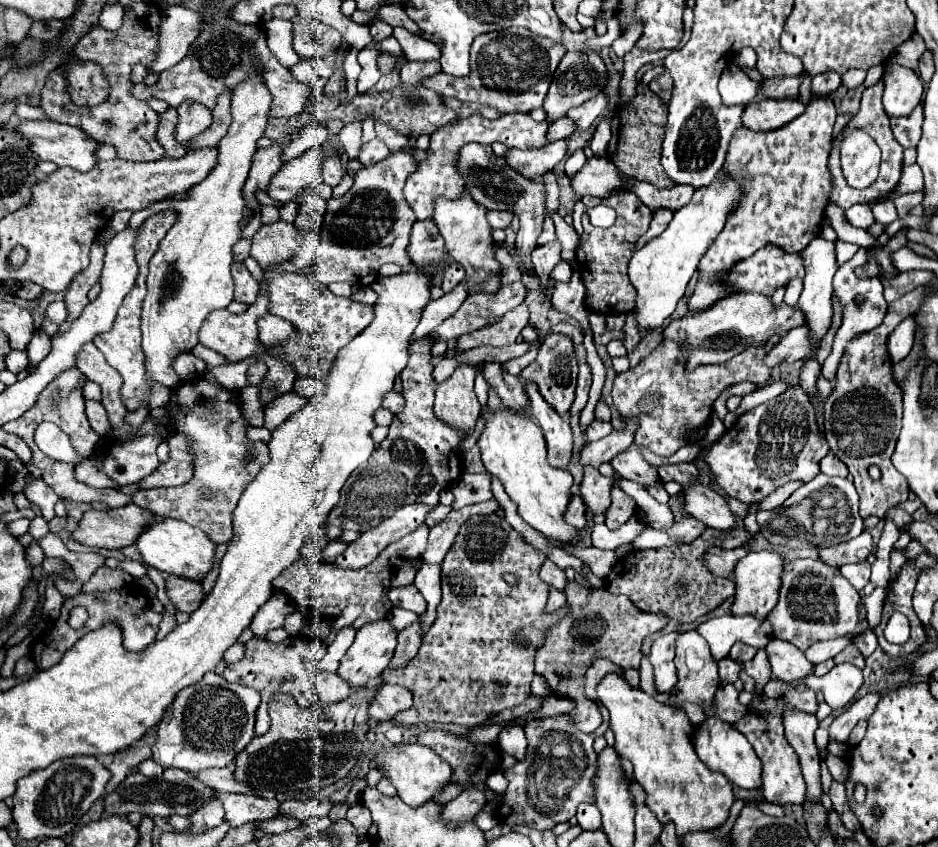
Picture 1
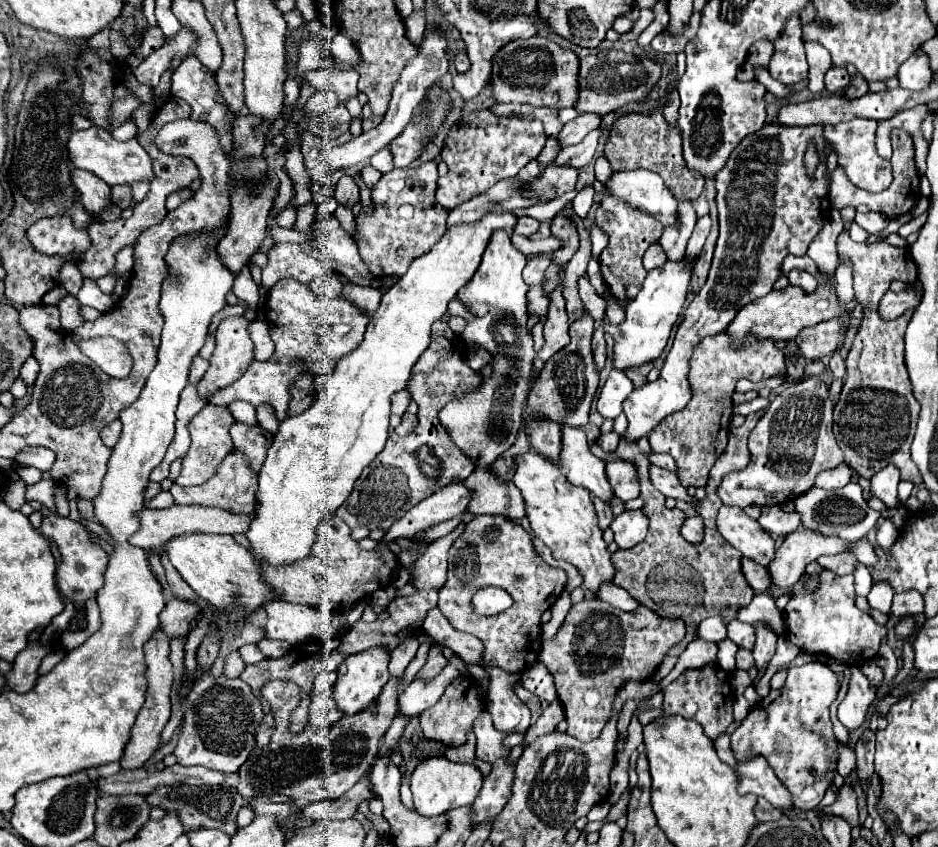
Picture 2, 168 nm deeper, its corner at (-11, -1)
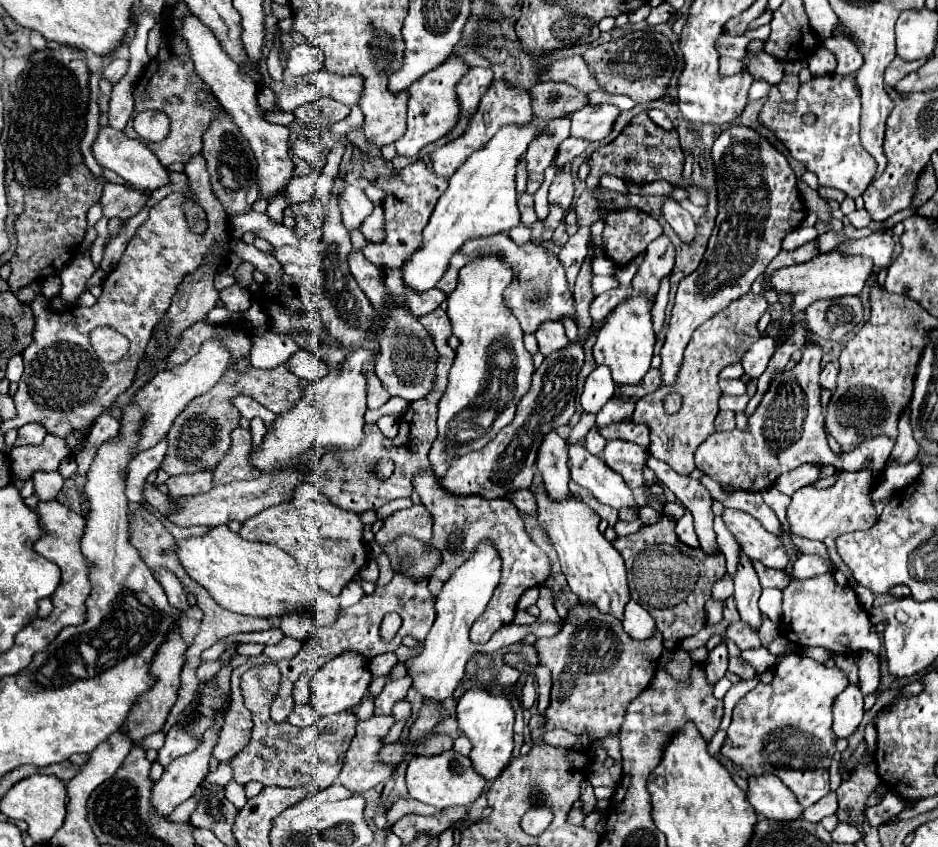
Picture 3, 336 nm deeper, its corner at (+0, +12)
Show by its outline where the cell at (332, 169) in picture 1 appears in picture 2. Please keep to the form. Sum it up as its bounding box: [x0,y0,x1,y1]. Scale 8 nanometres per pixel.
[335,177,361,207]

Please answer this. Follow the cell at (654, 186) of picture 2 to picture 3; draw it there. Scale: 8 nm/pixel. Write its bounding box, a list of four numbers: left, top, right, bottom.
[662,198,696,242]

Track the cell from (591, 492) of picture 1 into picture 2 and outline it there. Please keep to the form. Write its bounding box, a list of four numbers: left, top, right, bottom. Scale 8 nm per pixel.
[607,457,639,501]

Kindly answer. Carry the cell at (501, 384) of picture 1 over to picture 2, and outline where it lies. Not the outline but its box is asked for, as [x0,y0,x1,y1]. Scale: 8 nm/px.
[527,419,561,463]

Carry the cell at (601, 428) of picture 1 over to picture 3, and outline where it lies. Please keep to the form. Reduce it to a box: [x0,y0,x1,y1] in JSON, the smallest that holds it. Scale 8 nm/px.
[584,426,606,456]

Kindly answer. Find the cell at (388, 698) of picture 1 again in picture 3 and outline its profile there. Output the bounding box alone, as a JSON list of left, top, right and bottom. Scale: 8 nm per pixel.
[406,542,500,700]

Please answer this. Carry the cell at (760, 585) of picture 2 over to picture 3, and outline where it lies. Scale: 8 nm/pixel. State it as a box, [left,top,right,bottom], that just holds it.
[758,562,790,588]

